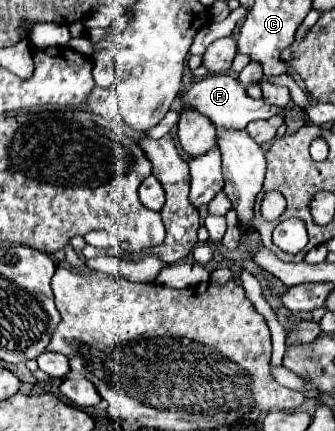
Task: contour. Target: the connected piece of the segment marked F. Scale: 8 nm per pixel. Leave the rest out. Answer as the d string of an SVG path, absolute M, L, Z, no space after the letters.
M213 74L213 76L205 76L205 78L199 78L197 82L193 82L193 86L183 92L179 96L179 104L181 104L181 110L197 110L201 112L203 116L207 116L217 130L245 130L245 126L251 122L251 120L259 120L259 118L271 118L275 114L283 114L281 108L275 108L271 104L267 104L265 100L253 100L247 96L247 88L233 76L229 74Z

